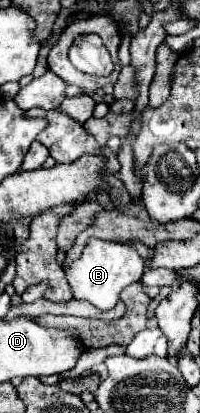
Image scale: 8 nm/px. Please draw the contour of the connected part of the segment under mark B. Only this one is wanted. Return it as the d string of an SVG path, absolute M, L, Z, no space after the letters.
M90 238L82 256L70 266L70 270L66 270L66 278L74 292L74 298L88 300L96 308L110 310L116 306L120 292L128 284L134 284L142 278L144 266L146 266L146 262L134 246L108 242L108 240L100 240L100 238Z

